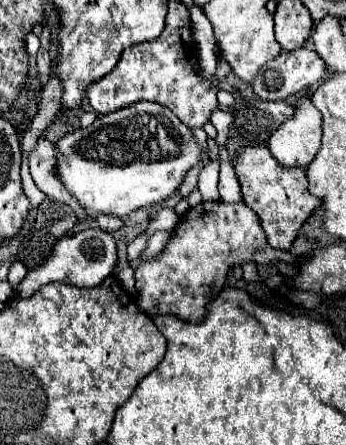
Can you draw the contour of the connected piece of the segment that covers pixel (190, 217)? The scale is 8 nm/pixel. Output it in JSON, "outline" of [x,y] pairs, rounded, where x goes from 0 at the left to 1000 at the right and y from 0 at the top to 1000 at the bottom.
{"outline":[[[587,452],[523,483],[488,546],[454,578],[402,591],[390,604],[390,681],[431,712],[506,708],[529,721],[581,726],[598,708],[598,685],[639,658],[668,600],[702,591],[795,596],[806,587],[858,596],[870,582],[783,555],[743,479],[702,452]]]}

